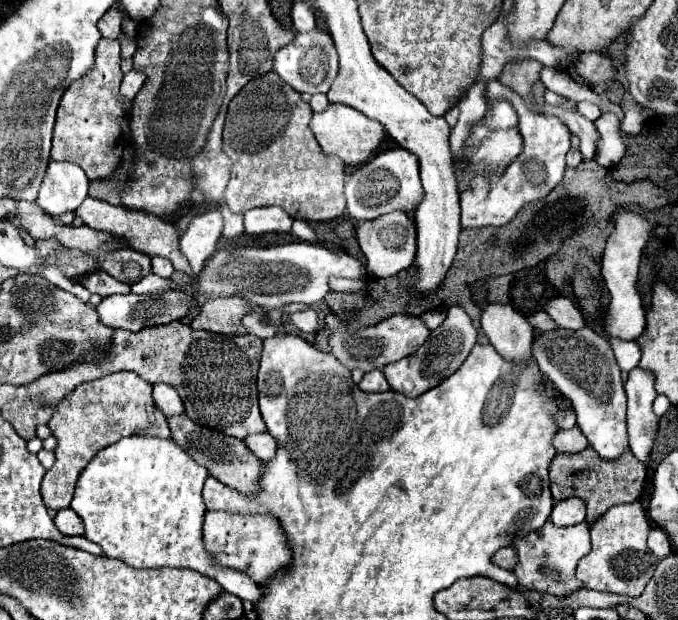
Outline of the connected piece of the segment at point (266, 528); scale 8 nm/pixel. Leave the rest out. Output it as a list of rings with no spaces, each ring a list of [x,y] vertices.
[[[206,512],[204,518],[204,548],[212,556],[214,564],[222,568],[234,568],[248,574],[254,582],[266,584],[280,570],[292,564],[292,548],[288,536],[272,514],[234,514],[234,512]]]

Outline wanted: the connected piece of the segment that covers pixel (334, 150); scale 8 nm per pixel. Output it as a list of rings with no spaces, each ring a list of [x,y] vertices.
[[[330,104],[326,112],[314,114],[310,128],[312,128],[320,148],[324,150],[324,154],[340,156],[348,166],[356,166],[360,162],[364,162],[380,146],[382,138],[386,136],[384,126],[380,122],[364,116],[362,112],[358,112],[346,104]]]

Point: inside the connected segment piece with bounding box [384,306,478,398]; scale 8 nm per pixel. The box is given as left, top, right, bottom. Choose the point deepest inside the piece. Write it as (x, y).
(447, 346)

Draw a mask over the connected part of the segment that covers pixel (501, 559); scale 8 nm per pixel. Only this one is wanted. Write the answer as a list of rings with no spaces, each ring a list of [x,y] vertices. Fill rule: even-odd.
[[[512,546],[508,548],[500,548],[498,552],[494,552],[492,556],[492,562],[504,570],[512,570],[516,566],[516,552]]]

